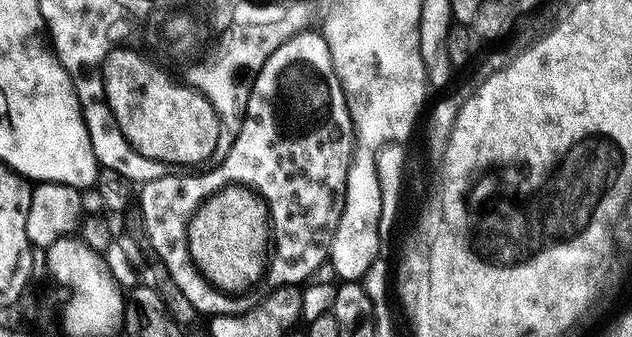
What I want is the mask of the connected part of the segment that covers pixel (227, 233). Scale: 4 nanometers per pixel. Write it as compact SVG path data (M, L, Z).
M228 185L200 205L188 230L191 258L217 289L242 294L263 279L270 258L271 220L268 204L244 185Z

